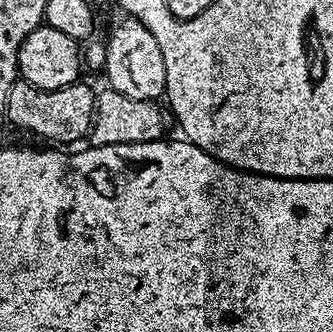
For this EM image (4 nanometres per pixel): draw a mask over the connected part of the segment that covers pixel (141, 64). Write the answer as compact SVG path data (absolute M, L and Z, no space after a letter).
M125 16L112 29L106 38L105 63L102 73L108 76L107 88L132 99L156 101L165 96L166 63L162 63L162 47L158 47L158 39L142 27L137 17Z

